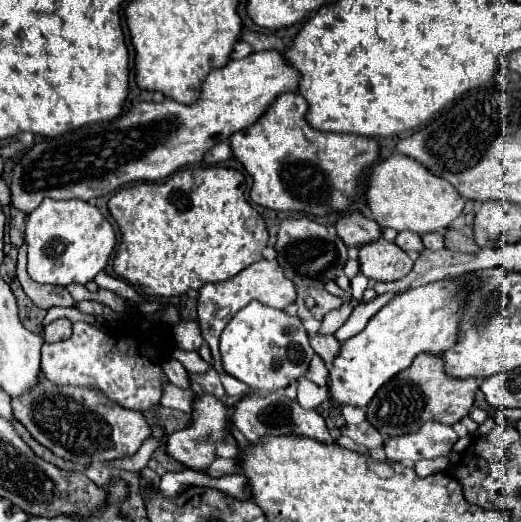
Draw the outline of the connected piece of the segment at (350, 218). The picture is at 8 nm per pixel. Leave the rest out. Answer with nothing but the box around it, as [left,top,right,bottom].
[335,211,381,247]

